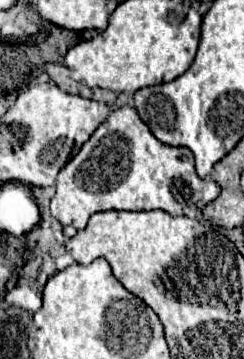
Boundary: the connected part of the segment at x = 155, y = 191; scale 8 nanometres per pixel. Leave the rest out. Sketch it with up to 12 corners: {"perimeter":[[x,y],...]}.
{"perimeter":[[115,109],[59,171],[51,215],[189,215],[221,187]]}

